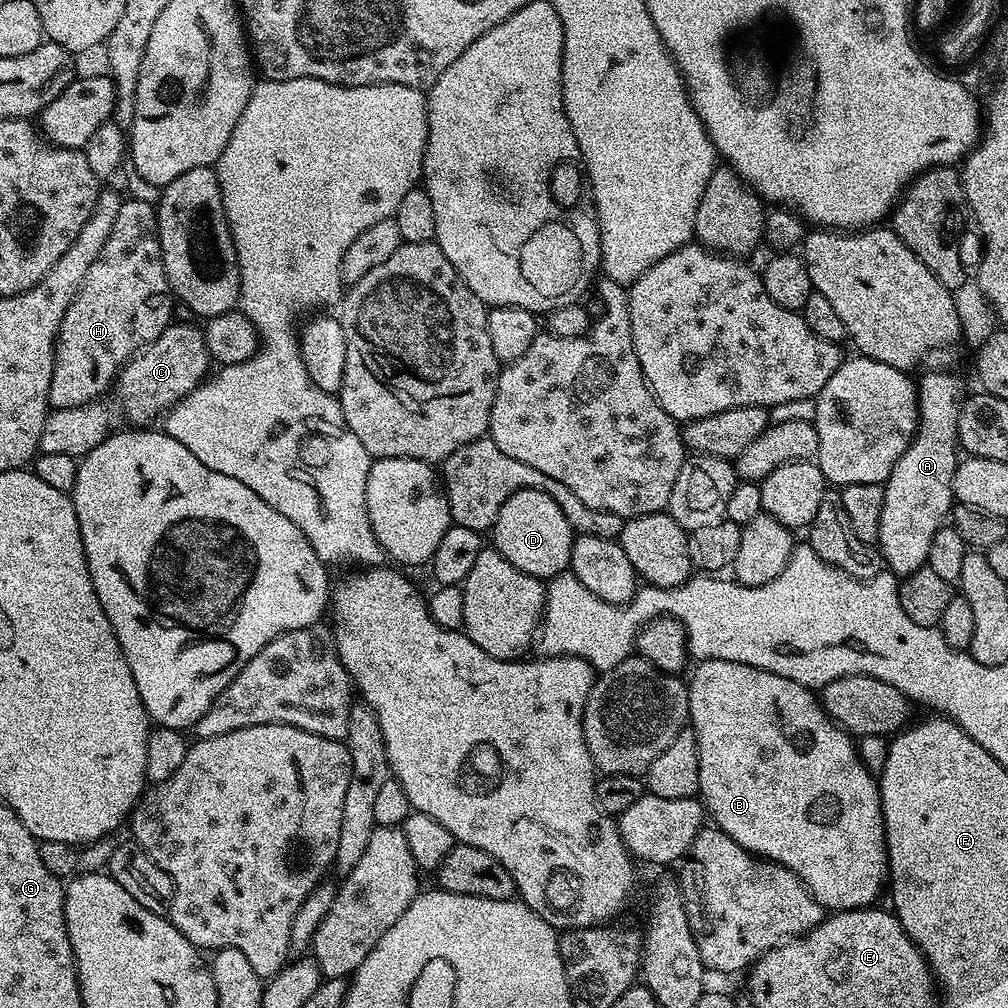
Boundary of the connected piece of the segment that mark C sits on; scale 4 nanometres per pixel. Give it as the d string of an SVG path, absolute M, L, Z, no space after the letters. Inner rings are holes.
M173 322L169 324L162 334L155 336L146 347L140 349L135 356L132 356L123 368L116 374L114 381L114 393L116 392L116 404L124 411L124 416L132 426L148 426L151 420L159 421L167 413L169 408L175 406L177 402L184 399L186 394L190 394L204 383L209 375L208 364L210 357L206 350L206 338L203 327L192 324L179 324Z

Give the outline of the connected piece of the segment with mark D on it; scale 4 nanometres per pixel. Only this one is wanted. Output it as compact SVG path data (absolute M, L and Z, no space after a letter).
M523 488L510 494L510 498L506 498L506 502L502 502L502 510L498 510L498 518L492 523L490 529L491 543L502 554L502 558L506 558L511 564L518 566L518 570L536 576L545 582L551 580L553 576L569 571L573 539L574 533L566 514L562 514L562 506L558 506L558 502L554 502L554 498L550 498L550 494L533 488Z

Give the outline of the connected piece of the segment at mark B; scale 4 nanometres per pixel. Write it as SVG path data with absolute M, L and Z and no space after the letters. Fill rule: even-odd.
M701 660L695 665L696 673L693 674L692 680L687 681L688 686L688 715L690 717L691 731L696 734L698 742L698 778L700 779L699 799L702 801L707 815L710 817L711 823L724 831L730 838L734 838L734 842L738 846L742 846L744 851L751 852L757 858L763 858L765 861L781 864L783 868L790 869L798 879L807 886L810 894L815 900L824 907L825 910L831 910L833 913L848 912L851 908L867 908L875 905L876 900L880 896L880 891L885 891L888 875L888 847L886 846L886 834L884 833L884 811L882 810L882 802L880 801L880 786L875 775L872 775L857 752L857 741L853 739L849 733L845 732L840 725L824 713L824 706L820 703L820 697L813 689L802 686L798 682L794 682L790 678L782 678L782 674L770 674L770 670L762 670L754 666L746 666L742 662L726 662L725 660Z

